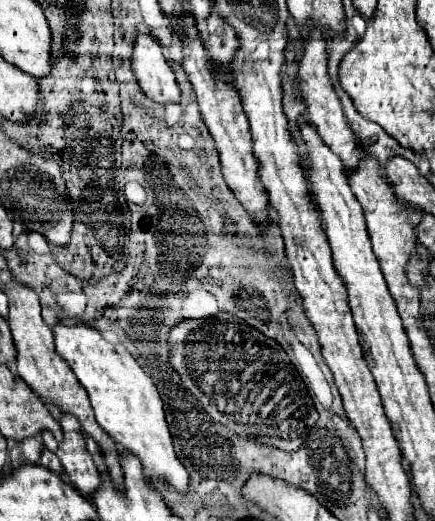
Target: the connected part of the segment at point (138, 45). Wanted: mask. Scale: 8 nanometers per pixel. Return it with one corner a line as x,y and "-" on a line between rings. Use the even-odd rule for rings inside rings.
136,33
132,43
130,67
140,83
140,89
156,103
168,103
180,99
176,77
162,55
162,45
148,33

